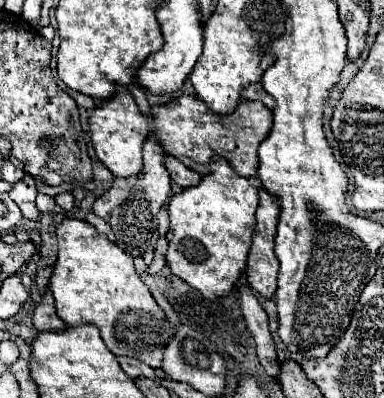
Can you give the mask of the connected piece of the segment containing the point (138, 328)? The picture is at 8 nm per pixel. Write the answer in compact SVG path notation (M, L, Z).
M85 220L61 222L57 226L57 238L59 256L49 283L57 315L67 326L95 324L105 346L115 356L131 356L143 360L151 368L159 368L163 358L161 346L175 330L169 326L163 310L135 272L133 256L107 236L99 234L95 226Z

